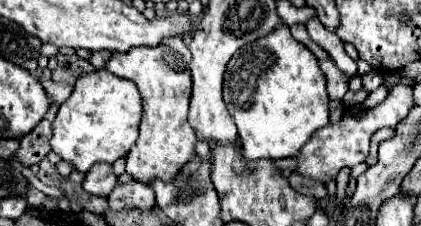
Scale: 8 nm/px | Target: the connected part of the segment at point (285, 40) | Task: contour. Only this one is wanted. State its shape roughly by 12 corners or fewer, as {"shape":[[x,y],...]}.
{"shape":[[288,26],[240,48],[222,94],[246,160],[328,124],[326,78]]}

